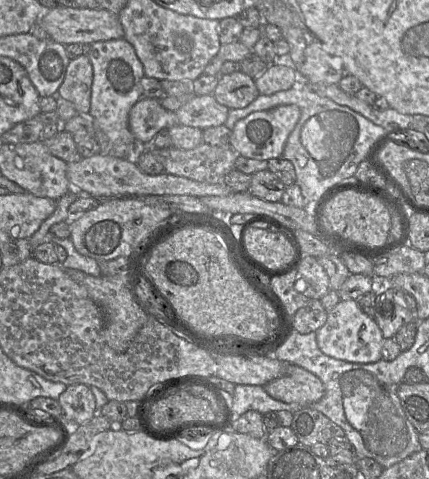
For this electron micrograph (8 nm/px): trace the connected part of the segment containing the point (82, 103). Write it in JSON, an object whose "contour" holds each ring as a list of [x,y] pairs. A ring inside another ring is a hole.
{"contour":[[[88,55],[71,59],[58,94],[71,102],[77,114],[89,114],[93,68]]]}

